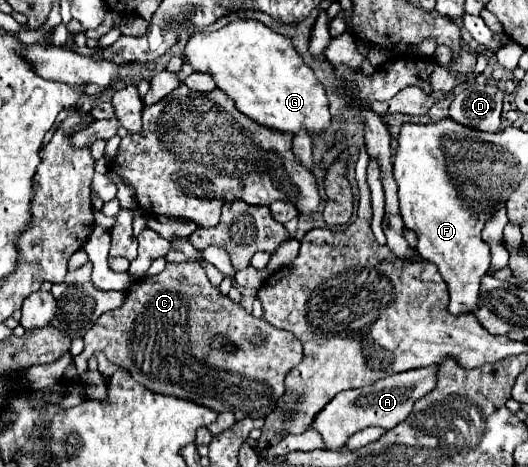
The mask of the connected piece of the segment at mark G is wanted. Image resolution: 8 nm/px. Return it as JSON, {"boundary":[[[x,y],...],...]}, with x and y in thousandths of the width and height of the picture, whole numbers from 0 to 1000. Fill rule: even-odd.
{"boundary":[[[445,41],[445,45],[430,49],[426,58],[400,66],[400,71],[369,66],[350,96],[347,131],[358,135],[366,143],[366,152],[400,156],[411,186],[445,216],[445,229],[498,272],[555,285],[555,289],[563,289],[570,281],[570,272],[578,272],[585,293],[593,293],[593,298],[612,289],[616,276],[627,272],[627,242],[623,242],[623,216],[619,216],[616,186],[597,165],[593,148],[585,139],[578,139],[578,131],[559,109],[551,88],[544,79],[521,71],[494,45]]]}

